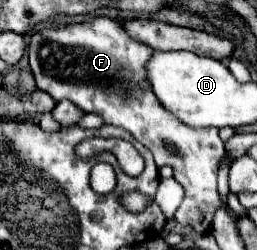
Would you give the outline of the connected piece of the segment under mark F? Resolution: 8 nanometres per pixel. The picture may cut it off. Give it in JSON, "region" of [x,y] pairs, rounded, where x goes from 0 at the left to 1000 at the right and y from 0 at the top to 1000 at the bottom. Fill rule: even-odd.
{"region":[[[366,64],[304,96],[156,112],[109,144],[109,232],[148,352],[226,408],[272,400],[319,448],[381,456],[405,496],[498,520],[599,616],[607,664],[661,656],[685,728],[716,752],[716,800],[677,880],[794,936],[817,920],[840,832],[856,832],[840,680],[856,632],[879,616],[872,568],[848,544],[848,512],[755,520],[708,504],[693,472],[630,440],[560,296],[584,208],[591,192],[514,160],[467,88],[412,64]]]}

